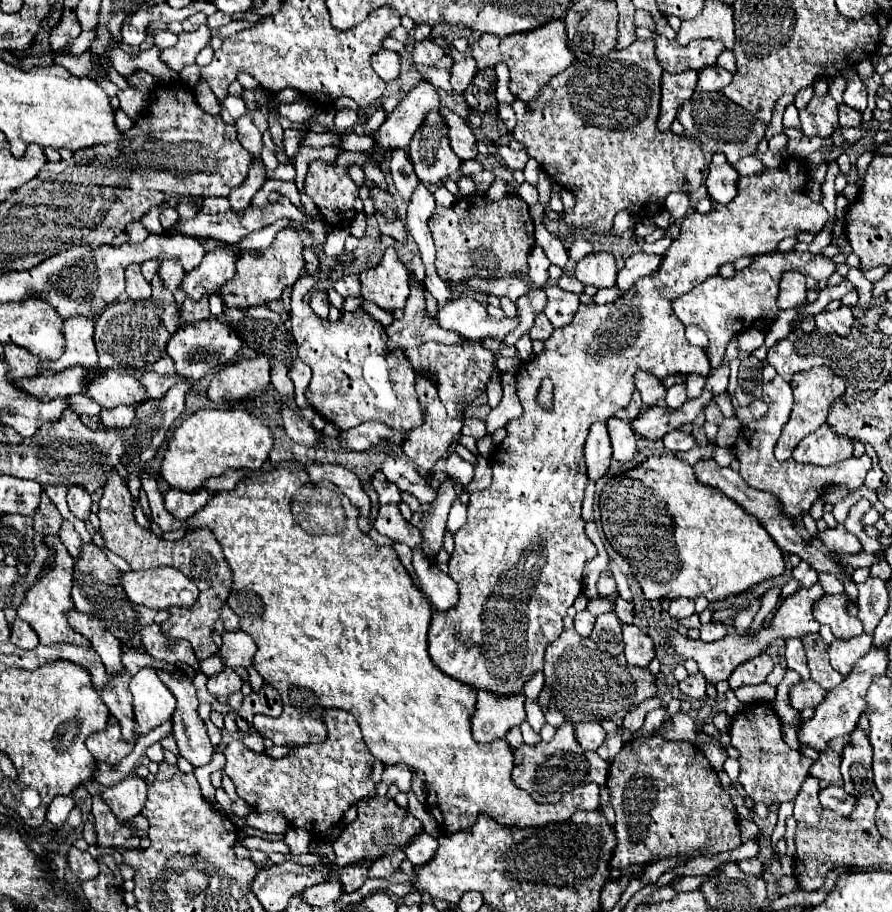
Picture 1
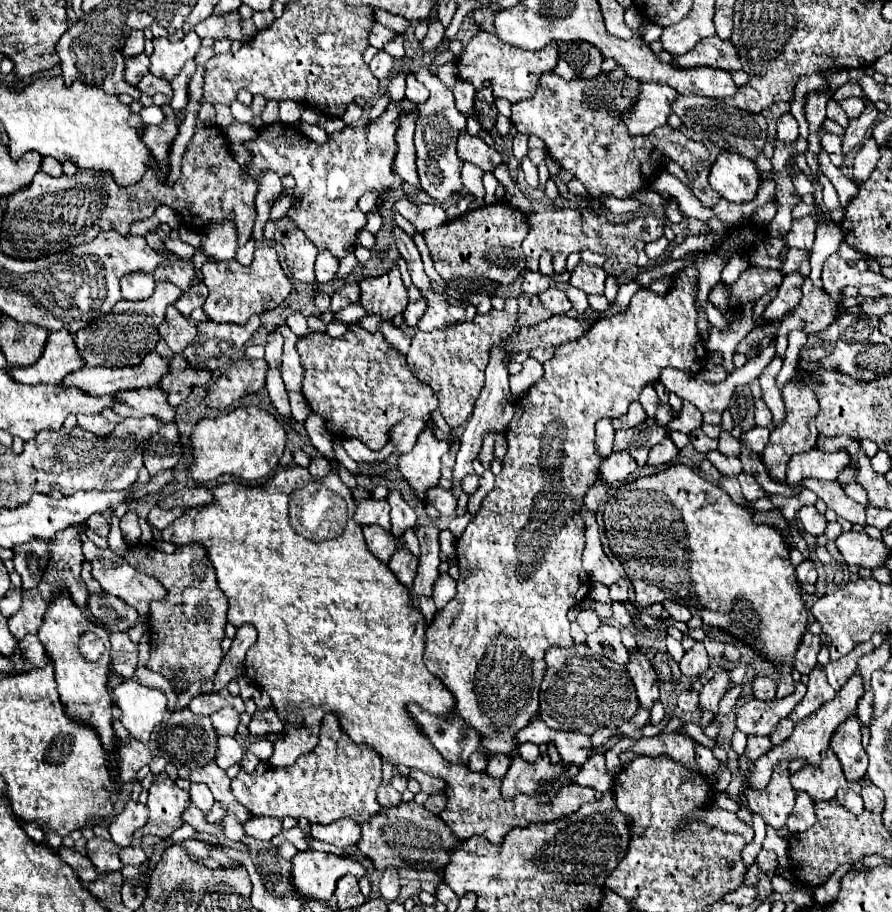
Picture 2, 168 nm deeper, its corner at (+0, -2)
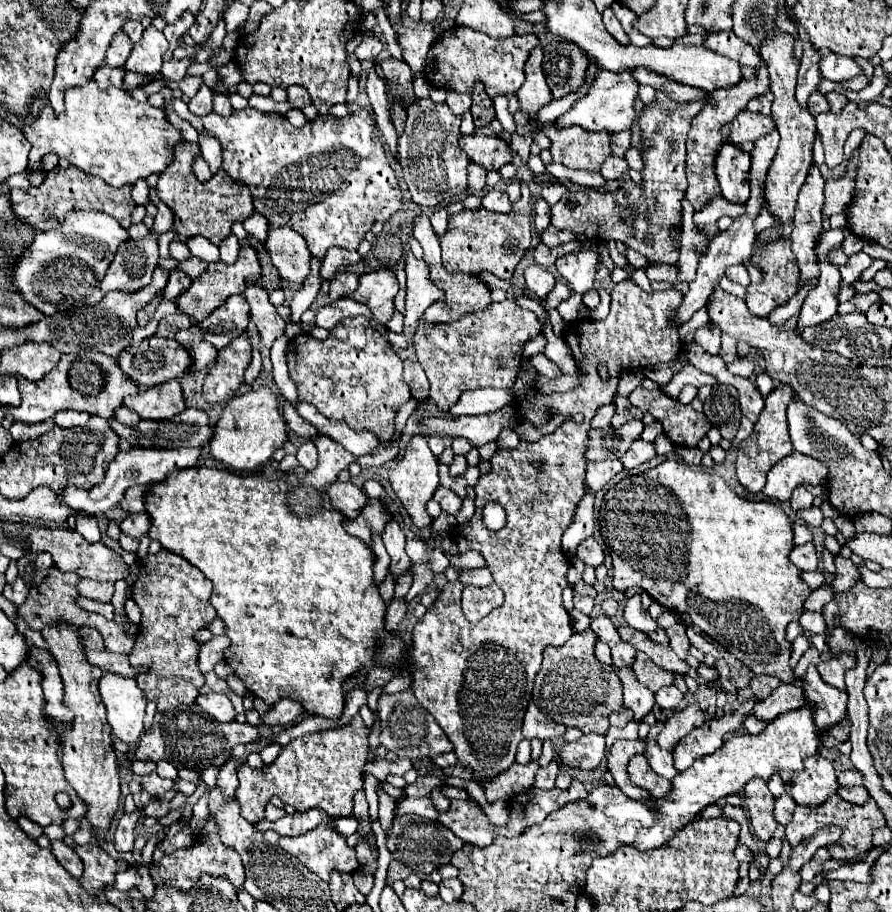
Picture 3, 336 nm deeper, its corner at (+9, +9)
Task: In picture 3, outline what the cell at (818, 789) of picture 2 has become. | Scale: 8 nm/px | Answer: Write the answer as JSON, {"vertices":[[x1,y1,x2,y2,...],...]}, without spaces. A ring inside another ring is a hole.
{"vertices":[[812,755,806,759,806,769,802,773,780,773,786,793,804,807,818,807,826,803,830,795,838,791,838,781,834,767,822,755]]}

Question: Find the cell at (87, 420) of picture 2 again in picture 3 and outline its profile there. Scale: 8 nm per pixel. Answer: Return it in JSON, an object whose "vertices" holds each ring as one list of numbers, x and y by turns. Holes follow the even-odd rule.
{"vertices":[[62,411,54,417,54,423,62,429,70,429,70,427,82,427,86,425,90,419,88,413,80,413,80,411]]}

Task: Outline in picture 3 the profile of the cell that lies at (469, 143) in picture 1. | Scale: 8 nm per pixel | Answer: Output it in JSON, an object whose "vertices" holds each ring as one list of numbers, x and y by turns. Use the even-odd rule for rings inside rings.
{"vertices":[[462,135,462,149,466,149,468,157,484,167,486,171,498,171,502,165,512,161,510,145,500,137,486,135]]}

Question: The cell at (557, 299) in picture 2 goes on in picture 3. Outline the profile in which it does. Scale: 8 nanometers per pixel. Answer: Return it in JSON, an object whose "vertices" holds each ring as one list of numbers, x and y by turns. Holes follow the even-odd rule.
{"vertices":[[530,265,524,271,524,279,526,279,526,287,530,291,534,291,540,299,544,299,552,291,552,287,556,285,554,275,548,269,540,267,540,265]]}

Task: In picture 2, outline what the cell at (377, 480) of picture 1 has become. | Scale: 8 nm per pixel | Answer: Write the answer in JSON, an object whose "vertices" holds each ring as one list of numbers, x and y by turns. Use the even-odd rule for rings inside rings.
{"vertices":[[389,490,387,502,391,506,391,524,393,524,393,536,401,538,405,528,413,528,417,524,417,516,413,512,413,508,403,500,399,490]]}

